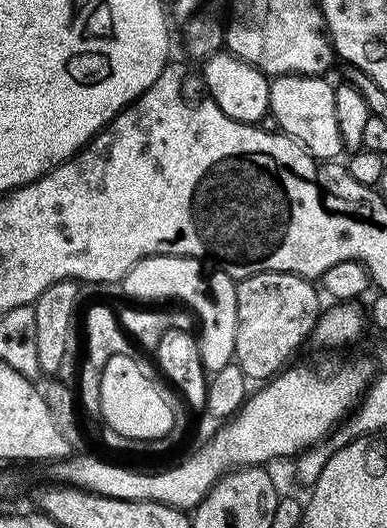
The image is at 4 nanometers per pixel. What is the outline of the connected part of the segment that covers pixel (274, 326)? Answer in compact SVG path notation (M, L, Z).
M257 272L253 276L248 278L240 278L235 284L235 295L237 296L237 336L235 337L235 357L233 359L234 365L241 368L241 372L249 380L255 380L255 378L263 378L259 380L270 380L280 373L292 361L291 358L299 349L303 346L303 341L310 339L315 333L315 325L319 322L319 316L321 313L321 305L319 306L319 294L320 291L315 291L316 283L309 278L303 278L300 274L290 274L289 272Z

